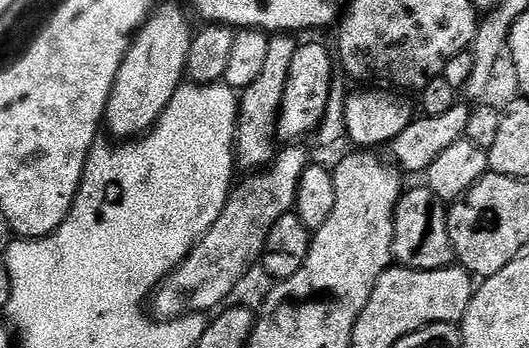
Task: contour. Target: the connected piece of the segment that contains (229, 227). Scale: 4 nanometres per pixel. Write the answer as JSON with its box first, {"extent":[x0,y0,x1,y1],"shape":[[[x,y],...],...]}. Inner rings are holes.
{"extent":[149,144,309,319],"shape":[[[299,144],[284,145],[276,153],[269,168],[252,173],[232,189],[213,228],[209,228],[205,236],[201,236],[201,240],[187,253],[183,263],[155,287],[149,299],[149,310],[156,319],[203,314],[207,310],[215,312],[228,301],[226,298],[234,292],[235,285],[250,272],[251,265],[254,262],[256,265],[262,259],[269,228],[273,228],[273,224],[277,224],[281,216],[292,213],[299,177],[309,164],[309,158],[301,147]]]}

